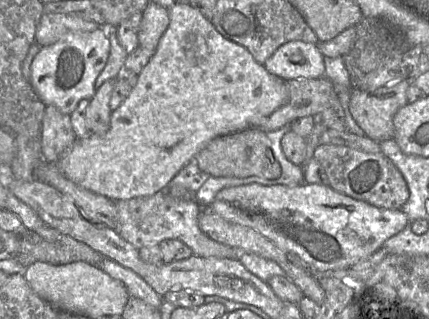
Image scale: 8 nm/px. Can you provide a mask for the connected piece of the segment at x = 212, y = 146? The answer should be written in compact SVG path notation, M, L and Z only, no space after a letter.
M249 128L240 132L211 140L195 156L194 162L201 171L213 178L260 177L274 180L280 177L281 168L269 148L266 132L260 128Z

